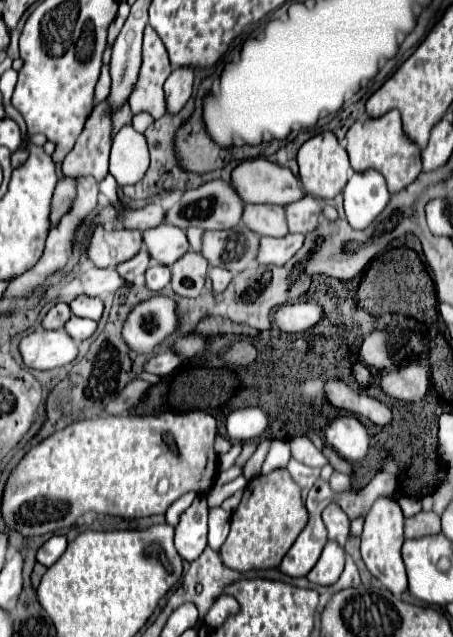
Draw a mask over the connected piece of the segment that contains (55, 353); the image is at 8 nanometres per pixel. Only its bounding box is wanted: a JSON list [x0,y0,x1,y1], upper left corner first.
[19,329,79,371]

